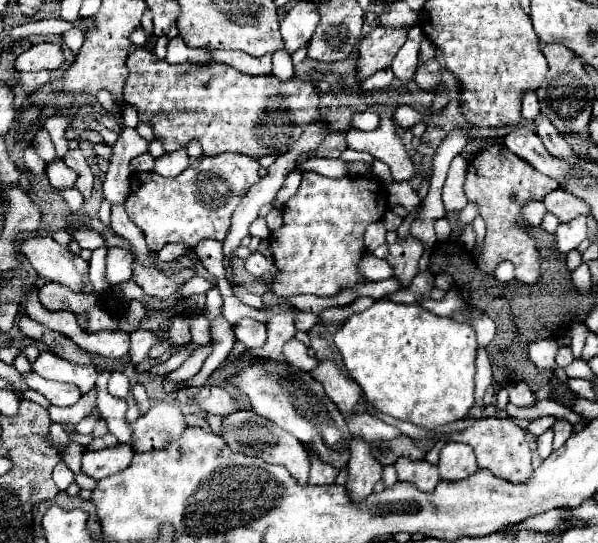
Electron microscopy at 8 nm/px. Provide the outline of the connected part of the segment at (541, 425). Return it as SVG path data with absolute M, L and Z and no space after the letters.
M541 417L541 419L535 419L535 421L531 421L531 423L527 425L527 431L529 431L531 435L539 437L539 435L543 435L547 429L551 429L555 421L557 421L555 417Z

